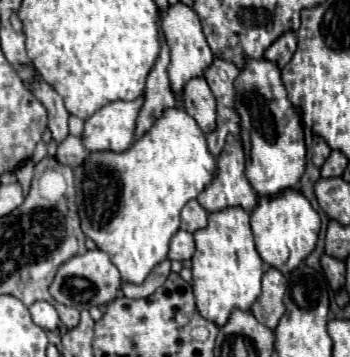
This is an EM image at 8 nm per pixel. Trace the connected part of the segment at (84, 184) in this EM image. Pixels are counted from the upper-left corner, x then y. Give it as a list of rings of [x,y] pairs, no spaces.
[[[170,108],[162,118],[154,122],[150,132],[136,140],[126,152],[94,152],[88,154],[86,162],[74,170],[76,204],[82,220],[82,232],[94,240],[98,250],[110,254],[112,264],[118,268],[122,282],[142,284],[146,276],[168,258],[170,238],[180,228],[180,210],[196,198],[206,184],[212,182],[216,160],[208,152],[204,132],[192,116],[182,108]]]

